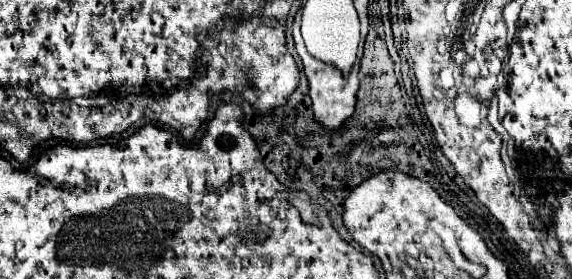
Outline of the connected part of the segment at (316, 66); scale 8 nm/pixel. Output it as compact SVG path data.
M299 23L293 25L293 39L295 39L295 49L303 61L303 71L307 75L307 81L309 81L309 95L311 95L311 101L313 101L313 111L315 111L315 121L321 125L321 127L327 127L327 129L339 129L343 125L345 119L349 119L355 111L355 95L357 95L357 89L359 89L359 83L349 83L343 73L333 67L333 65L327 65L319 59L315 59L307 49L305 49L305 43L303 43L303 37L299 33Z

